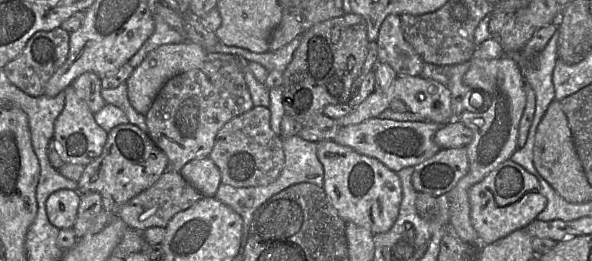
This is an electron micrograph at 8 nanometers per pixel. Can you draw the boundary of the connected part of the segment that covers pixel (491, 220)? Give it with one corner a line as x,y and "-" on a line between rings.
511,159
500,163
481,181
471,186
468,191
468,200
471,222
478,234
481,245
491,244
509,235
513,231
525,228
537,218
538,214
542,212
547,205
547,199
542,193
537,178

